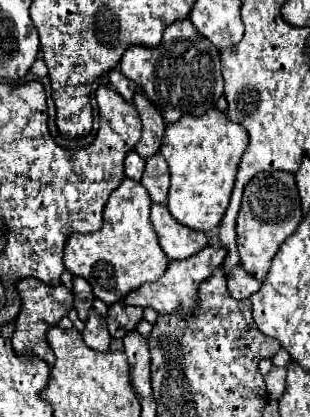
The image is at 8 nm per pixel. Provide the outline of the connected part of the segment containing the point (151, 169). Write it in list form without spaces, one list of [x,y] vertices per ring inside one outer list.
[[[155,154],[145,160],[145,170],[141,184],[149,190],[153,202],[165,202],[169,192],[169,166],[161,154]]]

